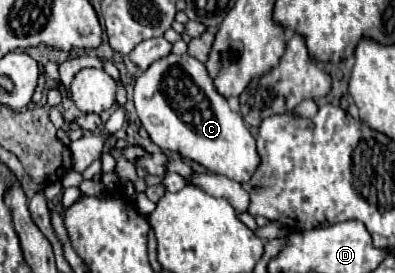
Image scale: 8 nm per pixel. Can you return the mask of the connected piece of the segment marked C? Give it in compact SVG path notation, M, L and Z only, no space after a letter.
M168 54L154 62L134 84L134 106L150 140L162 150L172 150L236 182L248 182L260 164L256 140L240 114L232 112L226 98L216 94L204 64L182 54Z

